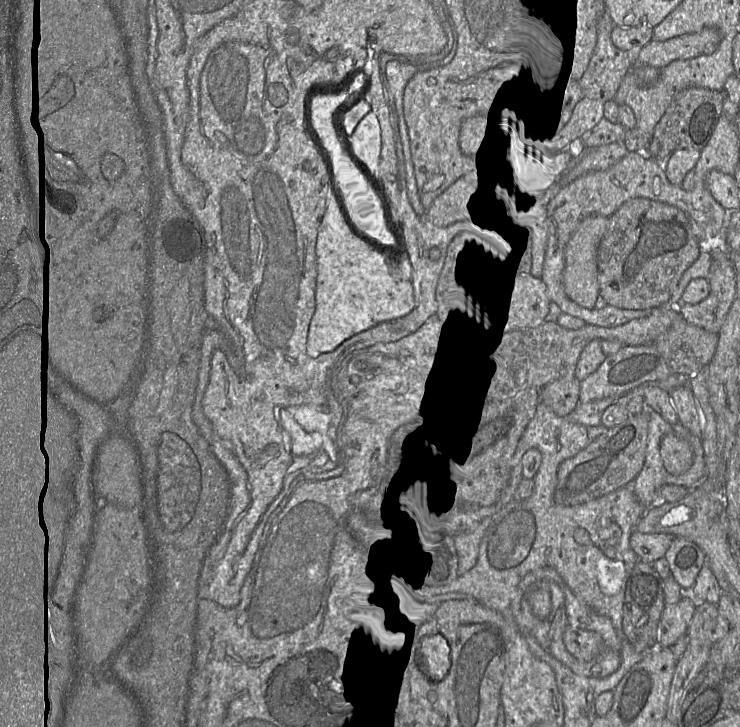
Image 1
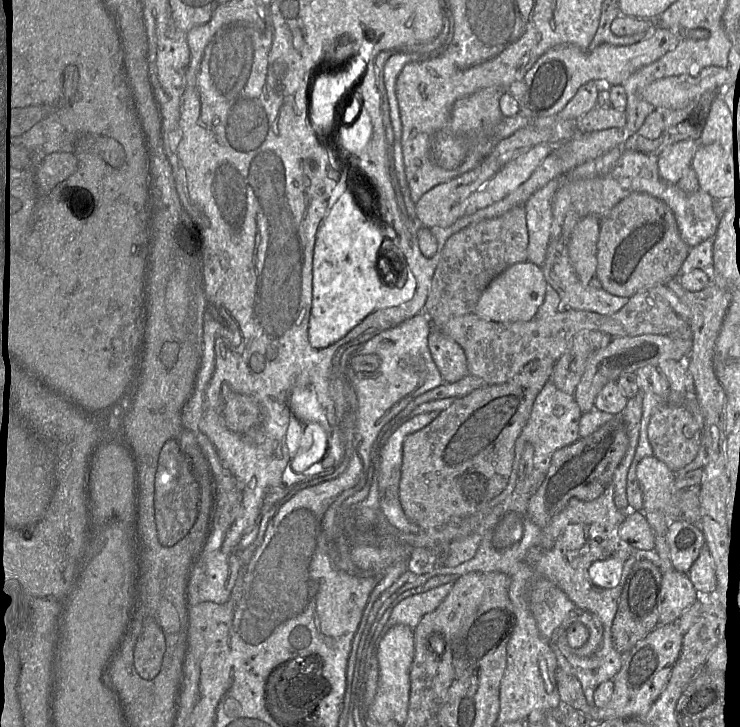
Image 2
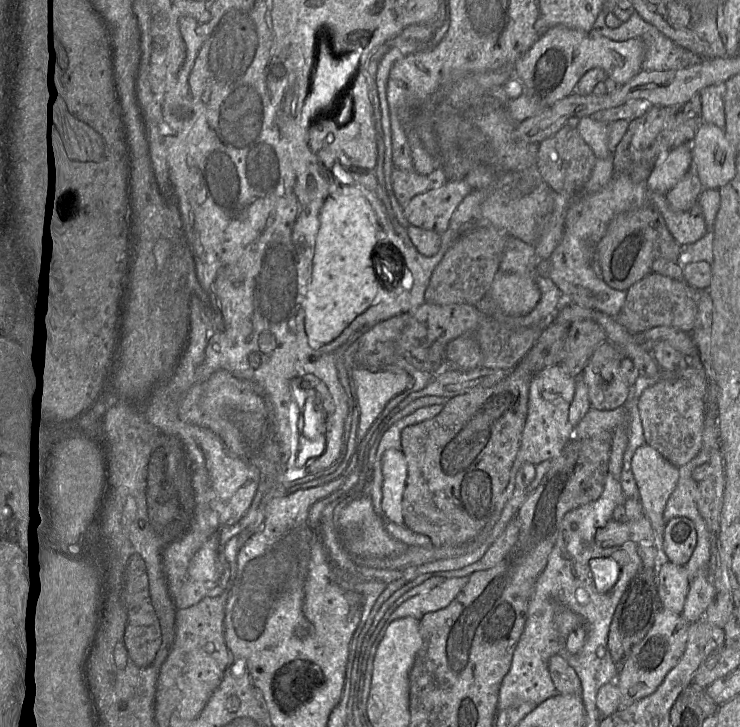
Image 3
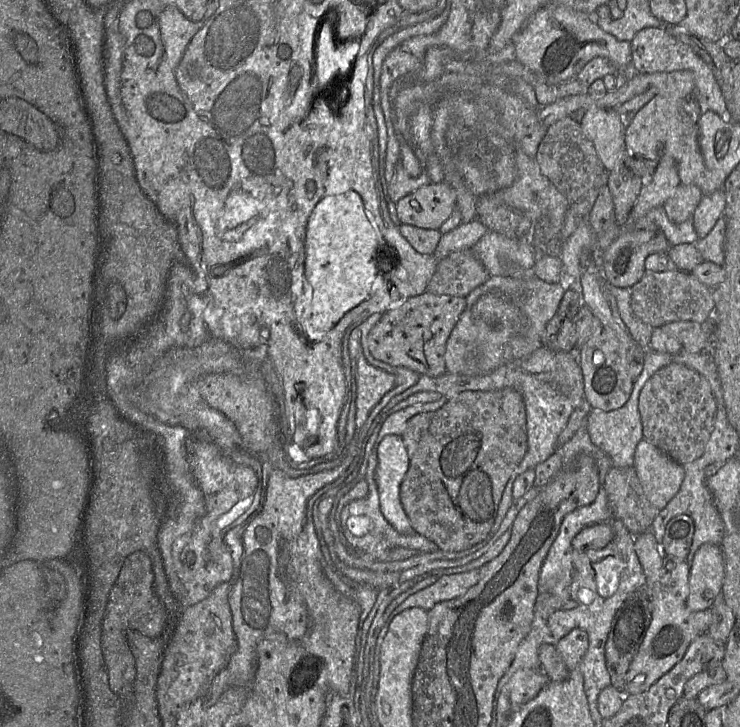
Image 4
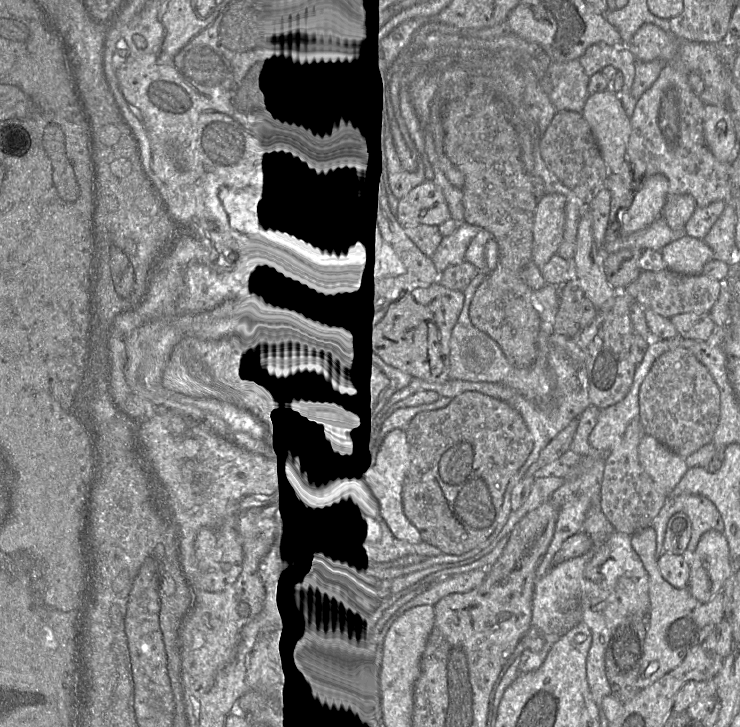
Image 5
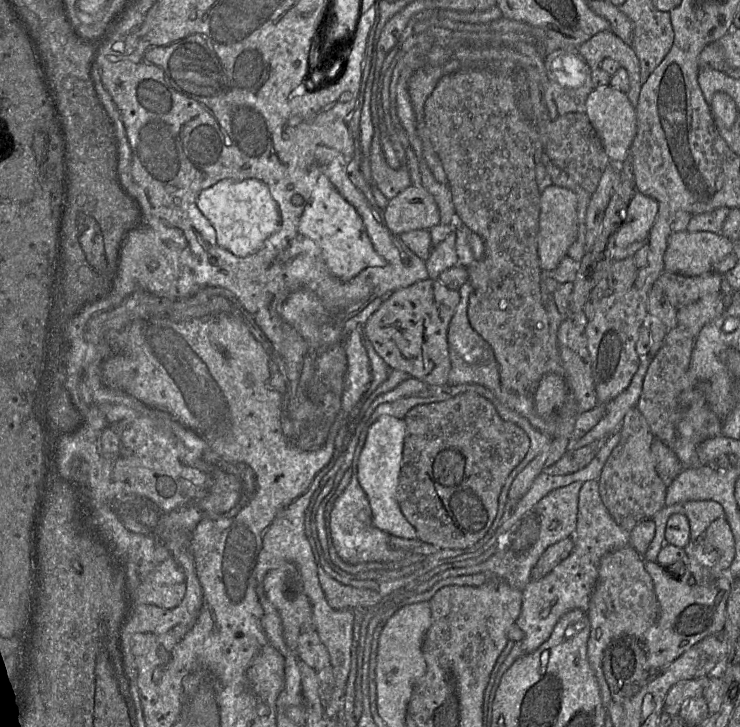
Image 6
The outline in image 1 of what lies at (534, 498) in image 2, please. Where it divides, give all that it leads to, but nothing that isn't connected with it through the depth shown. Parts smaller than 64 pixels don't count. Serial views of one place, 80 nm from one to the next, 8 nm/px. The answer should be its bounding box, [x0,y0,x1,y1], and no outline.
[554,407,648,505]

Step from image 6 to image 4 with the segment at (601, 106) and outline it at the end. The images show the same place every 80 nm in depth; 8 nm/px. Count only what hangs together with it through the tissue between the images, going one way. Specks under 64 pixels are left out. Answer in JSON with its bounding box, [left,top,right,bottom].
[579,108,627,173]

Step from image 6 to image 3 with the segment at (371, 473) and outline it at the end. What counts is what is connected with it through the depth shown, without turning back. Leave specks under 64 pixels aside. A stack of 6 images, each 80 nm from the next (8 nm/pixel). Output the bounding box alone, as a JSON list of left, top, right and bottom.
[382,449,408,525]

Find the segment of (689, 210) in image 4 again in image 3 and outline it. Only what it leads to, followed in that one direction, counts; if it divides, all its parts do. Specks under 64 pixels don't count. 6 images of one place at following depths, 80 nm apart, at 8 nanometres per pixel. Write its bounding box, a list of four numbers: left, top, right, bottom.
[666,168,702,212]

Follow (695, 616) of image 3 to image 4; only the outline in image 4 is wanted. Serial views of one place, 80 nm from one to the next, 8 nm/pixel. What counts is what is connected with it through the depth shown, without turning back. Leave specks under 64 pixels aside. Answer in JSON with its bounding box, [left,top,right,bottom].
[687,543,724,611]

